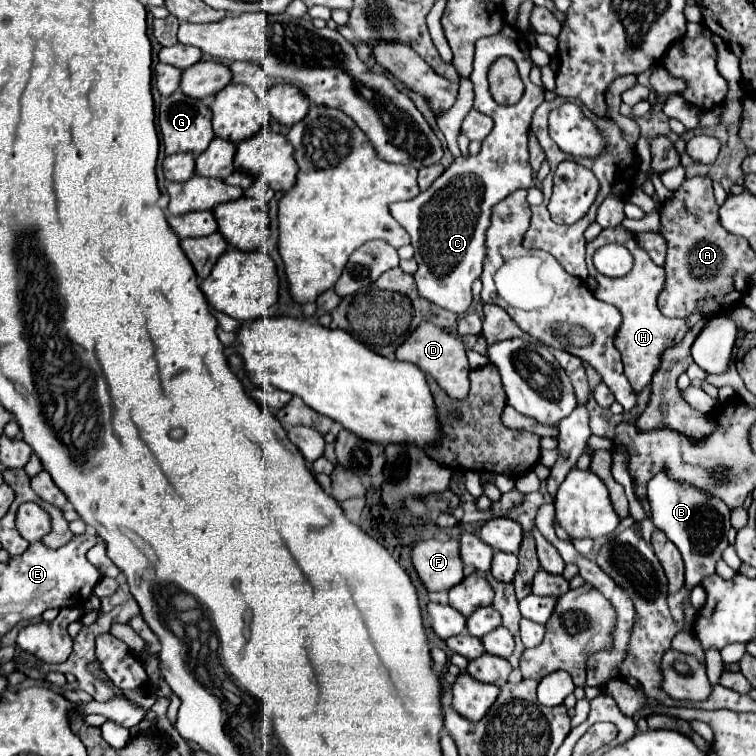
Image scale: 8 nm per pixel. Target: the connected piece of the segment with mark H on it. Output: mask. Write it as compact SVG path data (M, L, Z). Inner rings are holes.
M623 226L617 228L605 228L597 240L587 244L587 268L589 268L589 276L593 276L597 280L597 288L593 290L595 298L613 304L615 308L619 308L623 322L619 326L619 334L615 334L615 348L619 348L621 356L623 356L623 364L625 364L625 376L629 380L629 384L633 386L635 394L639 394L641 390L645 390L651 384L651 378L655 374L655 370L659 368L659 354L663 354L663 350L675 346L675 342L681 342L683 336L689 332L689 324L687 318L681 320L671 320L665 318L659 308L657 308L657 298L665 286L665 270L661 266L657 266L649 254L637 244L637 238L633 232L629 232ZM609 242L617 242L617 244L625 244L625 248L629 248L629 252L635 258L635 266L631 270L631 274L623 276L623 278L607 278L603 274L599 274L591 262L593 254L597 248L609 244Z

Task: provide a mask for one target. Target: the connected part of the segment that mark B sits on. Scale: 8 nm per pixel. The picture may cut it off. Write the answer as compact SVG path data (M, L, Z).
M659 472L649 480L647 500L651 504L653 524L667 534L667 538L679 548L685 560L685 584L695 586L705 576L711 576L715 572L715 562L725 550L727 530L731 528L727 504L703 492L701 488L683 484L679 480L671 480L665 472Z

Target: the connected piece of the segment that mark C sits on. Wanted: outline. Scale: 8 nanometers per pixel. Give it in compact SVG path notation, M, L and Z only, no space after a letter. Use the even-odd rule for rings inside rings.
M503 26L499 34L479 38L475 42L475 62L471 72L471 82L475 90L473 108L491 116L495 126L487 140L481 144L477 156L459 156L453 164L417 198L395 202L389 206L391 216L409 232L411 244L415 248L415 260L419 270L415 272L415 282L419 294L441 308L455 314L465 314L471 306L471 284L481 276L481 266L485 258L485 232L491 222L491 208L507 198L519 188L533 186L533 170L527 152L527 134L535 108L543 102L543 88L529 80L529 70L533 62L529 58L529 42L521 30L513 26ZM499 56L509 56L515 60L521 80L525 84L525 94L519 104L499 106L487 88L487 62L495 62Z

